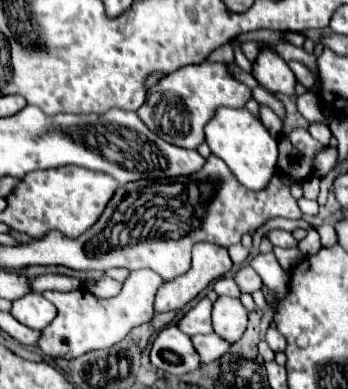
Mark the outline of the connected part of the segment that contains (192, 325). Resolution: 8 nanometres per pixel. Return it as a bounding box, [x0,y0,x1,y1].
[177,298,211,336]

